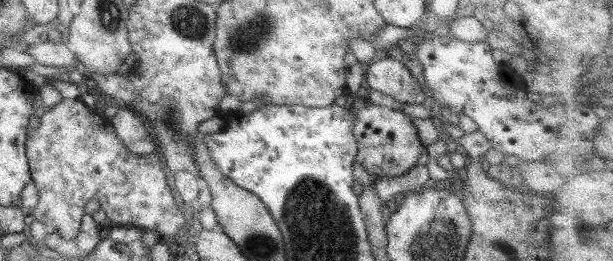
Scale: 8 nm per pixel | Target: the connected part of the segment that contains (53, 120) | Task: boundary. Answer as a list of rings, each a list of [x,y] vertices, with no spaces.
[[[79,98],[62,99],[56,106],[38,116],[38,127],[27,131],[25,141],[30,178],[38,195],[36,206],[30,210],[35,220],[45,225],[49,231],[53,230],[60,238],[70,240],[80,228],[84,204],[96,200],[112,225],[154,230],[155,234],[167,242],[176,237],[176,232],[184,226],[184,214],[174,203],[174,196],[166,185],[167,170],[156,152],[132,154],[118,140],[110,121]]]

